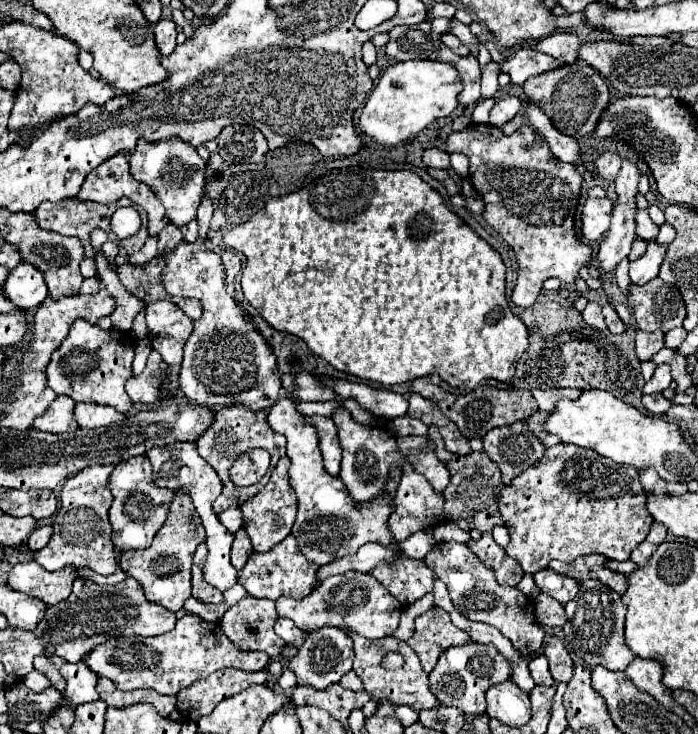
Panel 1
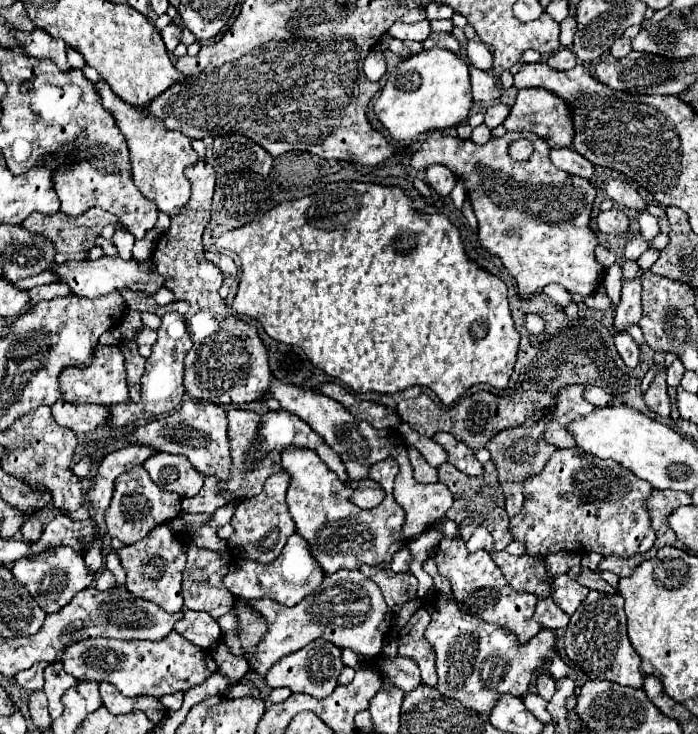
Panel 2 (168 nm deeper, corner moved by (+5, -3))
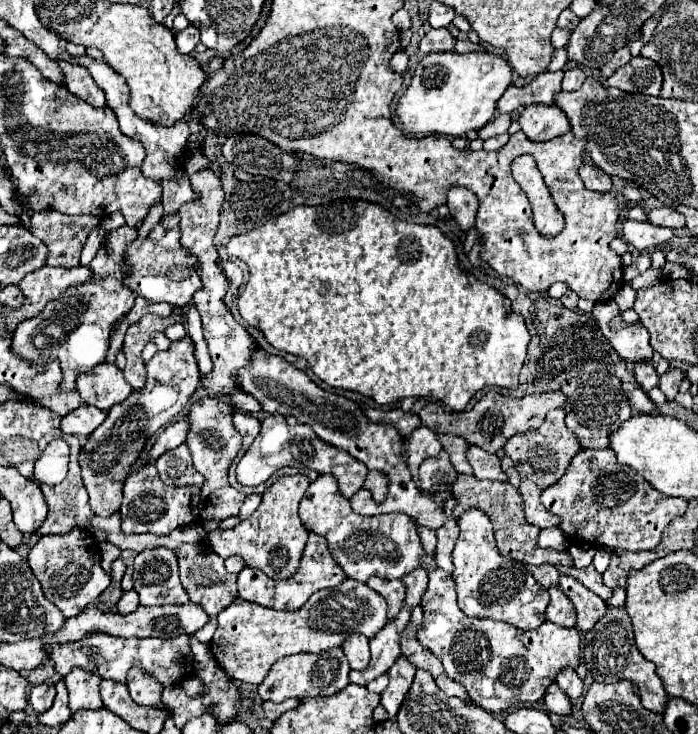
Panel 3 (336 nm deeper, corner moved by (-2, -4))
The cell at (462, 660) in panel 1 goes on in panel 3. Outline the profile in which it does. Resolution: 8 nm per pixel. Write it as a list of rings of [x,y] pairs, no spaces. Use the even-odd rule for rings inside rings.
[[[428,572],[428,588],[420,602],[424,610],[418,628],[418,642],[434,652],[448,678],[460,682],[474,704],[488,712],[508,712],[516,706],[538,702],[562,668],[576,668],[582,662],[582,638],[576,628],[544,622],[540,628],[524,632],[512,624],[468,618],[456,602],[456,588],[450,572]]]

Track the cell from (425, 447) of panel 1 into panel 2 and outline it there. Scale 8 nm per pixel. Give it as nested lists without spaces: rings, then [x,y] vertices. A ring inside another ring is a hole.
[[[409,447],[407,453],[409,453],[409,459],[411,459],[413,471],[415,471],[415,481],[419,481],[419,483],[437,483],[439,481],[437,469],[431,467],[415,447]]]

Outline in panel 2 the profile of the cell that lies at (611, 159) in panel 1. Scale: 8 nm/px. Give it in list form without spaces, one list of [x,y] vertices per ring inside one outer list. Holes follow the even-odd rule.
[[[607,179],[601,189],[609,199],[613,199],[615,203],[619,203],[627,209],[645,211],[645,207],[647,207],[647,201],[643,201],[641,195],[635,191],[635,187],[623,179]]]

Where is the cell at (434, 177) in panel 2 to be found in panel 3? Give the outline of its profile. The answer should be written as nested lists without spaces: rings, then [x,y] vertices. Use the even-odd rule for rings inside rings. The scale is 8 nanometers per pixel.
[[[452,188],[448,192],[448,208],[450,216],[458,222],[462,232],[468,232],[476,224],[476,212],[478,212],[478,200],[476,196],[466,188]]]

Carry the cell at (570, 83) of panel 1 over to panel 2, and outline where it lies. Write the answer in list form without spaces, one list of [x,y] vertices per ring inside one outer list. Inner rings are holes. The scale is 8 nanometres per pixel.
[[[541,87],[521,89],[517,93],[515,105],[511,107],[511,113],[505,119],[503,127],[507,131],[531,131],[531,133],[539,135],[541,139],[549,141],[555,147],[571,147],[573,137],[575,137],[575,129],[573,129],[569,105],[559,95],[555,95],[553,91],[545,91]]]

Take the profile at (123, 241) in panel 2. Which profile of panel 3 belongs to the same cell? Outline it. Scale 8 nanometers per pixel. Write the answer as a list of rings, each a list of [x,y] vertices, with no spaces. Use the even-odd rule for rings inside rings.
[[[122,226],[110,230],[96,254],[90,262],[90,270],[98,270],[98,280],[86,280],[74,288],[68,288],[58,300],[50,302],[40,316],[24,320],[16,332],[12,334],[14,352],[22,352],[30,364],[40,366],[46,360],[60,360],[62,364],[62,390],[74,388],[74,380],[80,372],[88,372],[104,362],[108,344],[110,344],[110,326],[118,322],[126,312],[132,310],[136,294],[122,284],[126,276],[126,246],[136,240],[138,230],[130,226]]]

